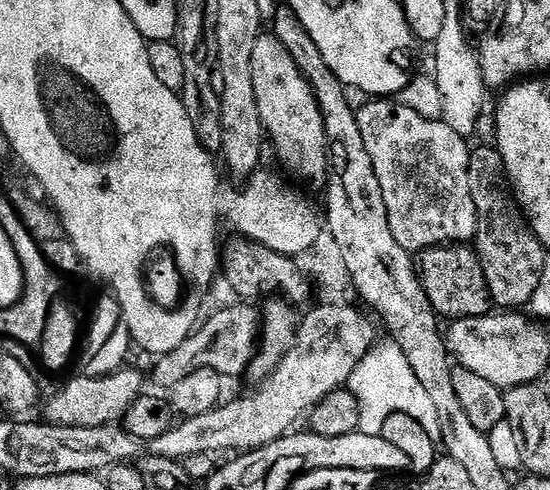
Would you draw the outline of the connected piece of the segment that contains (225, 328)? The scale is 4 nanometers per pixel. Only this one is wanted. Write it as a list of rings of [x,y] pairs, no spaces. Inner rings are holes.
[[[238,304],[216,312],[206,322],[200,323],[193,333],[187,335],[179,348],[171,348],[171,352],[160,355],[153,366],[153,382],[162,386],[165,392],[173,390],[179,380],[187,380],[191,372],[214,370],[222,379],[237,378],[248,371],[253,355],[257,353],[259,335],[263,329],[259,310],[253,304]]]

